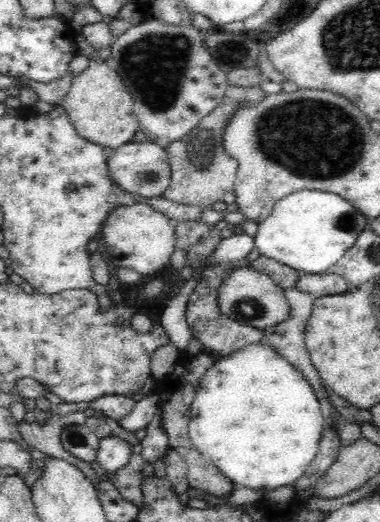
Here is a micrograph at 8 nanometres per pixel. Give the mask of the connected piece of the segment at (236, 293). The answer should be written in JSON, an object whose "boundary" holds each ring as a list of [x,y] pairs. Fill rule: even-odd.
{"boundary":[[[250,266],[238,267],[222,279],[216,295],[216,304],[220,314],[259,330],[276,325],[290,315],[290,304],[284,296],[284,288],[274,284],[270,276]]]}

